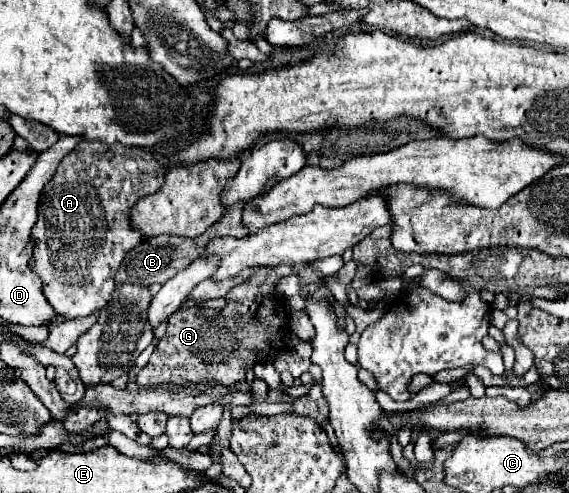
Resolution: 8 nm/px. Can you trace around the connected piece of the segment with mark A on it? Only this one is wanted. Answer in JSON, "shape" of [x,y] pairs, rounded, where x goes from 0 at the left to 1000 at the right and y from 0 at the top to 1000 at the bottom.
{"shape":[[[142,284],[139,296],[132,296],[132,300],[107,325],[107,333],[104,333],[97,357],[90,361],[90,369],[86,369],[86,373],[76,381],[76,389],[72,389],[72,406],[69,406],[69,442],[65,442],[65,454],[58,458],[58,475],[54,475],[54,479],[62,483],[62,503],[58,503],[62,531],[58,531],[58,540],[54,540],[54,548],[62,548],[62,552],[69,556],[69,564],[72,564],[72,572],[76,572],[76,596],[79,596],[83,613],[97,625],[97,633],[104,633],[104,637],[118,641],[118,649],[125,649],[125,645],[135,645],[135,641],[156,641],[163,629],[188,621],[188,613],[192,613],[192,604],[195,604],[195,596],[199,596],[199,588],[202,588],[202,576],[199,576],[202,548],[209,544],[209,535],[213,535],[213,527],[220,523],[220,515],[223,515],[237,495],[248,491],[244,471],[237,471],[237,467],[230,462],[230,454],[227,454],[227,426],[230,426],[230,418],[234,418],[244,402],[251,402],[251,398],[258,398],[258,394],[265,394],[265,389],[272,389],[272,385],[279,385],[279,377],[286,373],[290,349],[293,349],[293,329],[290,329],[290,320],[286,320],[283,312],[262,308],[262,304],[244,300],[244,296],[216,296],[216,292],[209,292],[209,288],[202,288],[202,292],[185,292],[185,288],[174,288],[174,284],[167,284],[167,288],[163,288],[163,284]]]}

